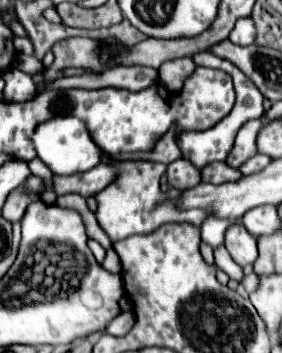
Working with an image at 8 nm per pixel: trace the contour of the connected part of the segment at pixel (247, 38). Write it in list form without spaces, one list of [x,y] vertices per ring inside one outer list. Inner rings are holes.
[[[244,17],[244,19],[236,21],[228,39],[238,45],[252,45],[256,41],[256,25],[254,25],[252,17]]]

